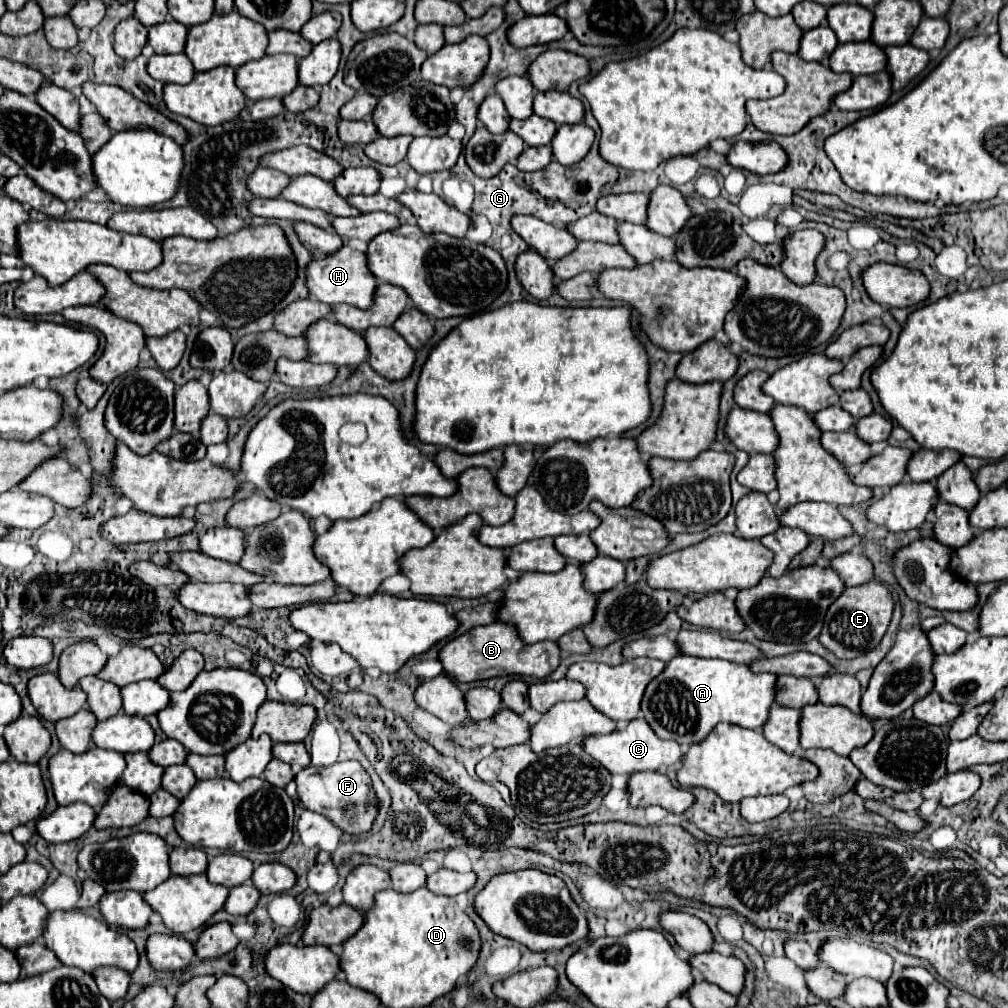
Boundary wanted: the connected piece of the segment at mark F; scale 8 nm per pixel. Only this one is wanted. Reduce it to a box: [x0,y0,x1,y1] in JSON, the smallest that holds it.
[294,760,376,834]

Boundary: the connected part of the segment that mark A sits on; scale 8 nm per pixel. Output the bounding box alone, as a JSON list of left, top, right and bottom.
[642,656,778,746]

